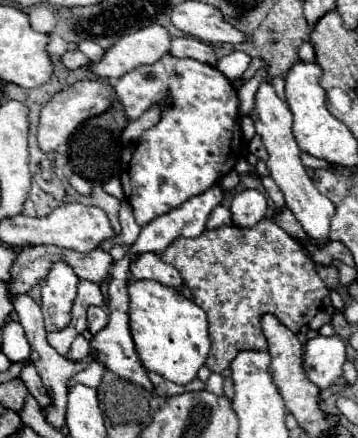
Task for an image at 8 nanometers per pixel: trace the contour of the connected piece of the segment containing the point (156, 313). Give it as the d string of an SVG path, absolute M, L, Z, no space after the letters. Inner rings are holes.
M134 280L128 286L130 292L130 330L136 342L136 352L144 366L150 372L164 376L166 380L186 386L196 378L200 366L204 366L210 336L208 336L208 320L200 306L192 300L184 298L182 292L172 290L160 282L152 280Z

